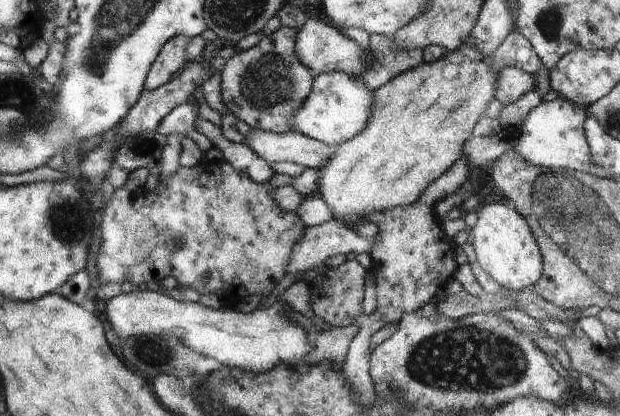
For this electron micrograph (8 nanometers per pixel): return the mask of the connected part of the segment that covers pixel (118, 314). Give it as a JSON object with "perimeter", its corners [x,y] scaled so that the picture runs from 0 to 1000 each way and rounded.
{"perimeter":[[[234,690],[161,724],[169,733],[169,764],[177,774],[179,793],[190,798],[197,813],[226,805],[287,810],[332,861],[355,868],[360,880],[406,894],[434,892],[448,873],[468,875],[471,885],[482,880],[502,815],[487,786],[466,774],[461,736],[450,714],[434,740],[405,752],[389,752],[381,743],[347,745],[319,726],[284,724],[266,709],[261,695],[244,700]]]}

